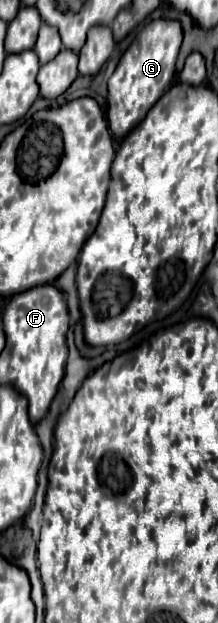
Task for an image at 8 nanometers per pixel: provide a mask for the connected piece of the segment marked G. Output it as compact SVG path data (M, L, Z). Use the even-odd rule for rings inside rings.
M158 19L148 23L122 55L116 71L108 79L108 127L116 139L126 137L144 121L148 109L166 93L174 81L176 57L182 43L182 27L178 21Z

